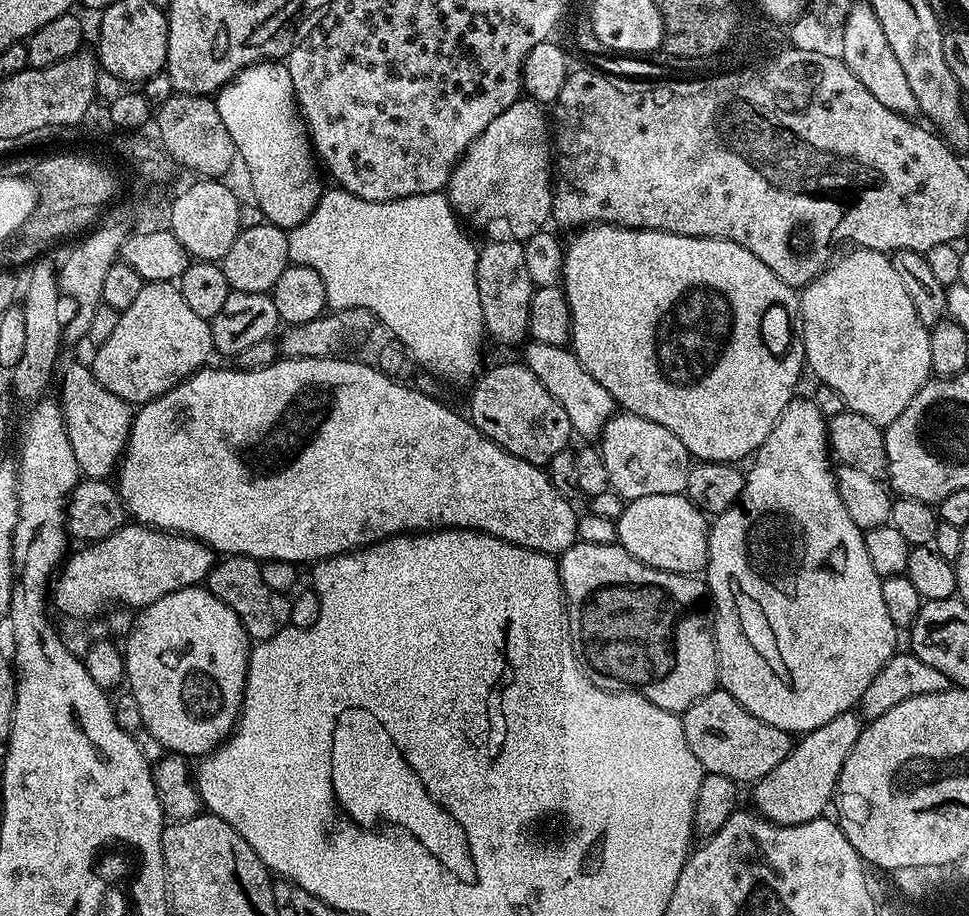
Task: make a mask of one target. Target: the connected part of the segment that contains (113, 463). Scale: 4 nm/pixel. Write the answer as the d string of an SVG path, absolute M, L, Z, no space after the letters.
M87 363L72 364L64 372L60 380L60 396L58 403L64 415L66 434L70 434L70 446L74 449L74 458L78 458L78 466L85 477L93 480L102 480L117 471L118 465L124 455L124 447L128 444L128 435L132 429L134 415L133 405L127 404L118 394L110 394L98 378L94 378L91 367Z

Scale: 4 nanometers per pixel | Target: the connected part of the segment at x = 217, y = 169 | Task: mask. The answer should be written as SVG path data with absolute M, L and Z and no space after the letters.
M176 92L166 102L155 109L154 124L160 131L159 143L173 161L176 160L184 168L196 172L200 178L224 178L231 170L232 163L237 163L234 138L230 138L230 130L226 130L226 122L222 122L222 114L218 114L218 106L212 96L195 96L185 92Z

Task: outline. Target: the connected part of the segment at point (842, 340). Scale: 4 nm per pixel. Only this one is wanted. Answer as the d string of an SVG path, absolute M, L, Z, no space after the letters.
M857 247L845 252L848 253L841 260L839 257L835 262L829 264L819 276L814 277L809 284L804 285L799 293L800 335L804 341L804 359L810 372L812 368L813 374L817 376L815 379L819 383L831 386L833 390L838 390L838 394L842 394L842 402L847 411L857 412L863 418L868 418L877 427L885 429L890 422L894 422L894 418L898 418L898 414L902 414L902 410L906 410L906 406L910 406L910 398L914 398L914 394L918 394L918 390L922 390L922 386L927 384L933 375L930 366L929 329L925 328L924 323L918 318L918 314L910 302L910 297L906 294L906 286L902 286L891 259L885 253Z

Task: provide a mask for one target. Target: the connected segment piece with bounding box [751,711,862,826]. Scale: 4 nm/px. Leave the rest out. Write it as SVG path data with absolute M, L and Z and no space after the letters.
M855 711L838 714L826 726L803 733L795 741L792 752L770 774L755 781L751 807L771 824L798 826L802 822L819 820L829 811L836 794L836 783L842 766L862 731L862 720Z

